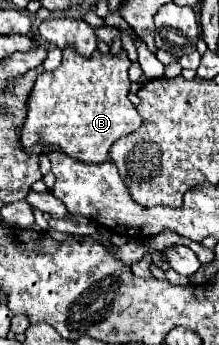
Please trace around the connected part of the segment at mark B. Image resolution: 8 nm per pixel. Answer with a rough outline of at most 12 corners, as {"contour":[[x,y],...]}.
{"contour":[[64,48],[30,92],[22,144],[84,164],[142,124],[130,60]]}

